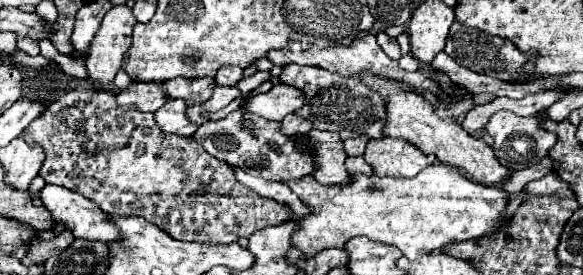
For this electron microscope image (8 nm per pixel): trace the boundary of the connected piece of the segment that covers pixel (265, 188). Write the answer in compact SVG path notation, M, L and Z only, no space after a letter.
M235 169L235 175L237 175L237 181L241 181L245 187L249 187L251 191L255 191L257 195L269 197L269 199L275 199L275 201L279 201L279 203L289 205L297 217L307 217L307 215L311 213L311 209L305 207L305 205L299 201L299 197L297 197L285 183L265 181L265 179L259 179L259 177L241 173L241 169Z

